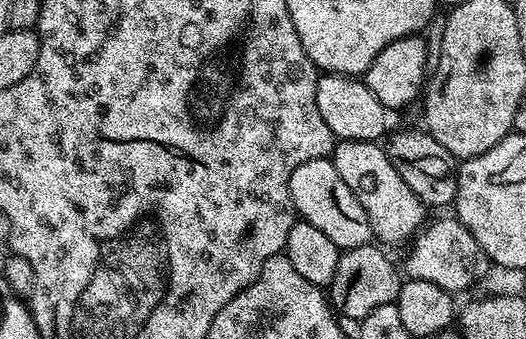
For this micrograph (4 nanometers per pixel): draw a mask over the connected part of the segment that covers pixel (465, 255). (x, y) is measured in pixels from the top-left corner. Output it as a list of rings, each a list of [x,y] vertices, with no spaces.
[[[456,217],[437,218],[421,227],[408,247],[409,255],[403,262],[403,270],[409,278],[431,280],[431,284],[439,284],[439,288],[450,292],[469,290],[482,281],[491,265],[489,257],[479,248],[475,236],[467,232],[467,228],[458,222]]]

